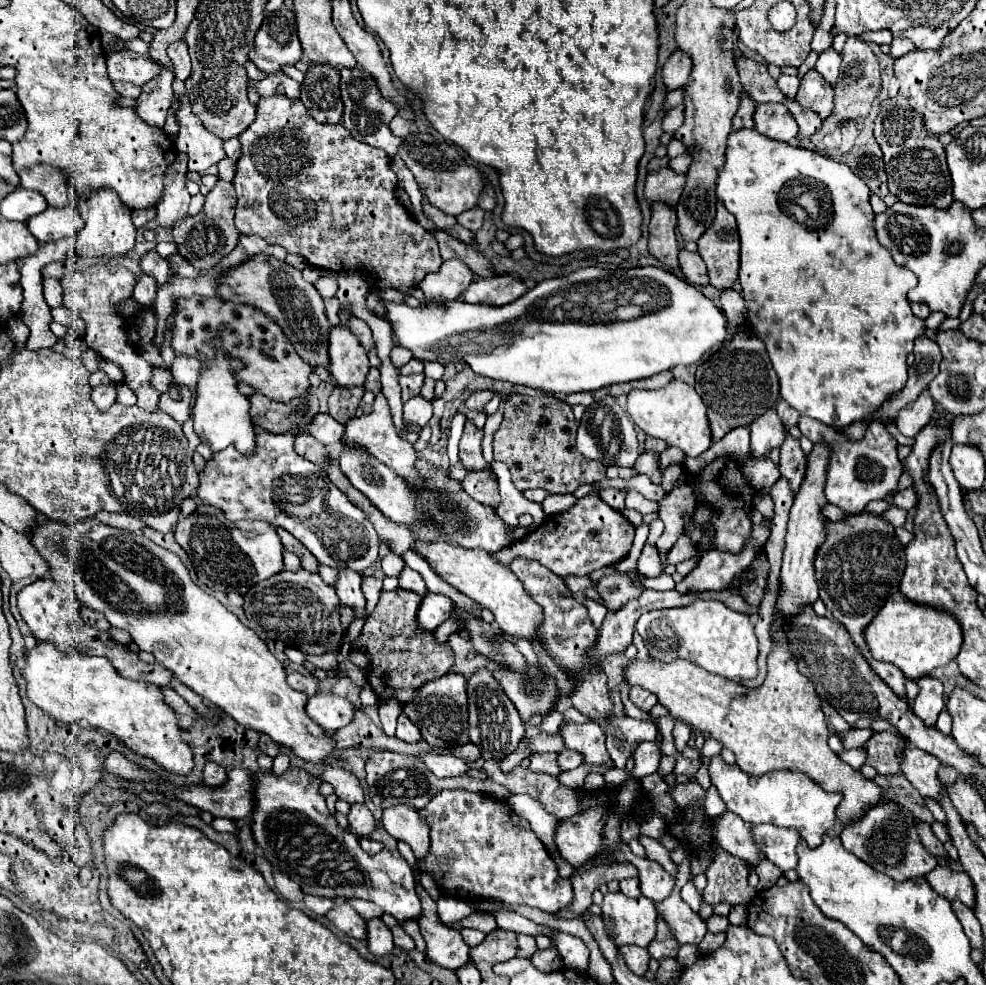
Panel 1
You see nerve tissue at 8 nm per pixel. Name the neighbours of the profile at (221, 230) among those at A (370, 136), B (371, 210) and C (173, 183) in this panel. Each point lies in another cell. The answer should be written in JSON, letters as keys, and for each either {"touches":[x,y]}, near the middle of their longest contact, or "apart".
{"A":"apart","B":{"touches":[234,209]},"C":{"touches":[180,221]}}

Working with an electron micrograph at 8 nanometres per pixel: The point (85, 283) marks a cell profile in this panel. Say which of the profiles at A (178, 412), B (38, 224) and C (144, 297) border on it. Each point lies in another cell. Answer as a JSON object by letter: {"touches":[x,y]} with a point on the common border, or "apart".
{"A":{"touches":[158,403]},"B":"apart","C":{"touches":[133,288]}}

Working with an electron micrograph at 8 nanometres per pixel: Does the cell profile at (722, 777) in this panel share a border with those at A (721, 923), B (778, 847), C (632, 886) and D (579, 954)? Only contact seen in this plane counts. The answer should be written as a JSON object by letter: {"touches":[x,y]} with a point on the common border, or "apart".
{"A":"apart","B":{"touches":[780,827]},"C":"apart","D":"apart"}

